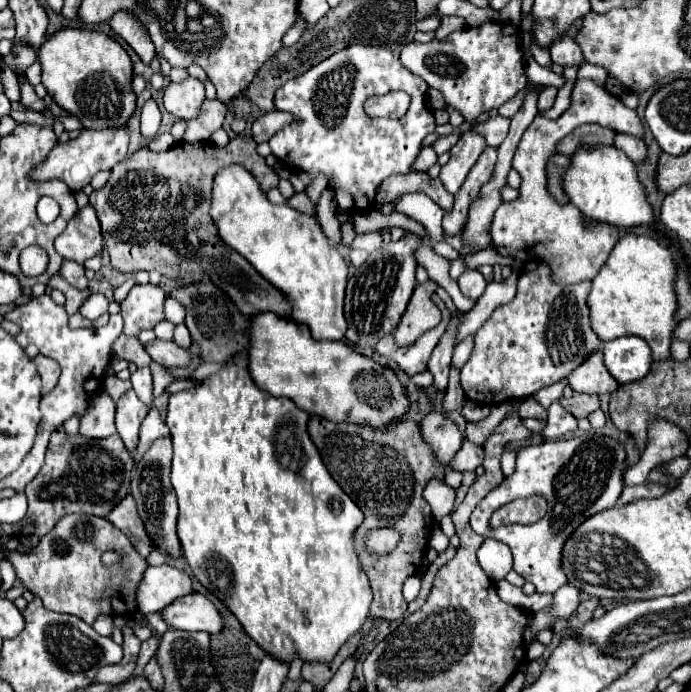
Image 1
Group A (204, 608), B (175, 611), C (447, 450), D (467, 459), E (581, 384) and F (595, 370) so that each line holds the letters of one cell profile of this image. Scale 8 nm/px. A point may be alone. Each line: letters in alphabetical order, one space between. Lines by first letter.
A B
C
D
E F

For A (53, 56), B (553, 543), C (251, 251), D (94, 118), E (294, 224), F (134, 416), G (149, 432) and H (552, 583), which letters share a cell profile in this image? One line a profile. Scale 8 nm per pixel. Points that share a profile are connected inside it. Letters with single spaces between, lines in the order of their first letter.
A D
B H
C E
F
G

